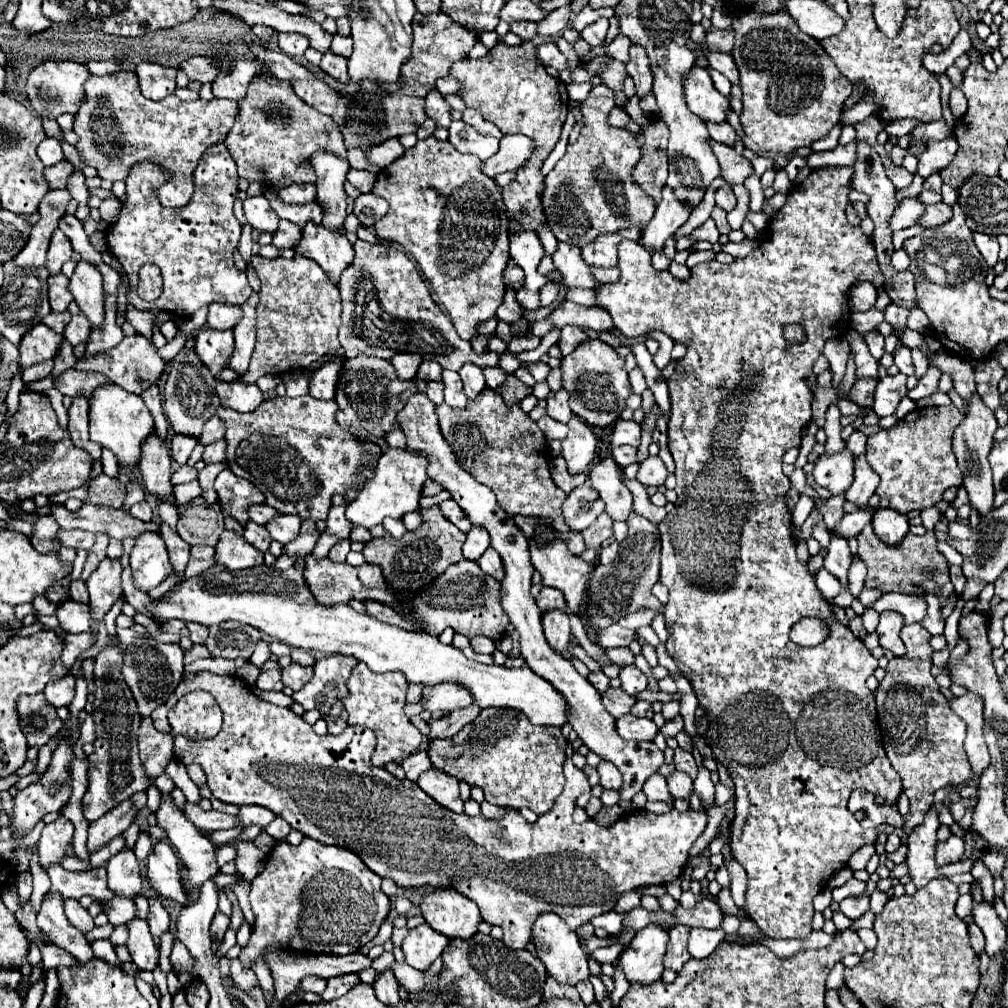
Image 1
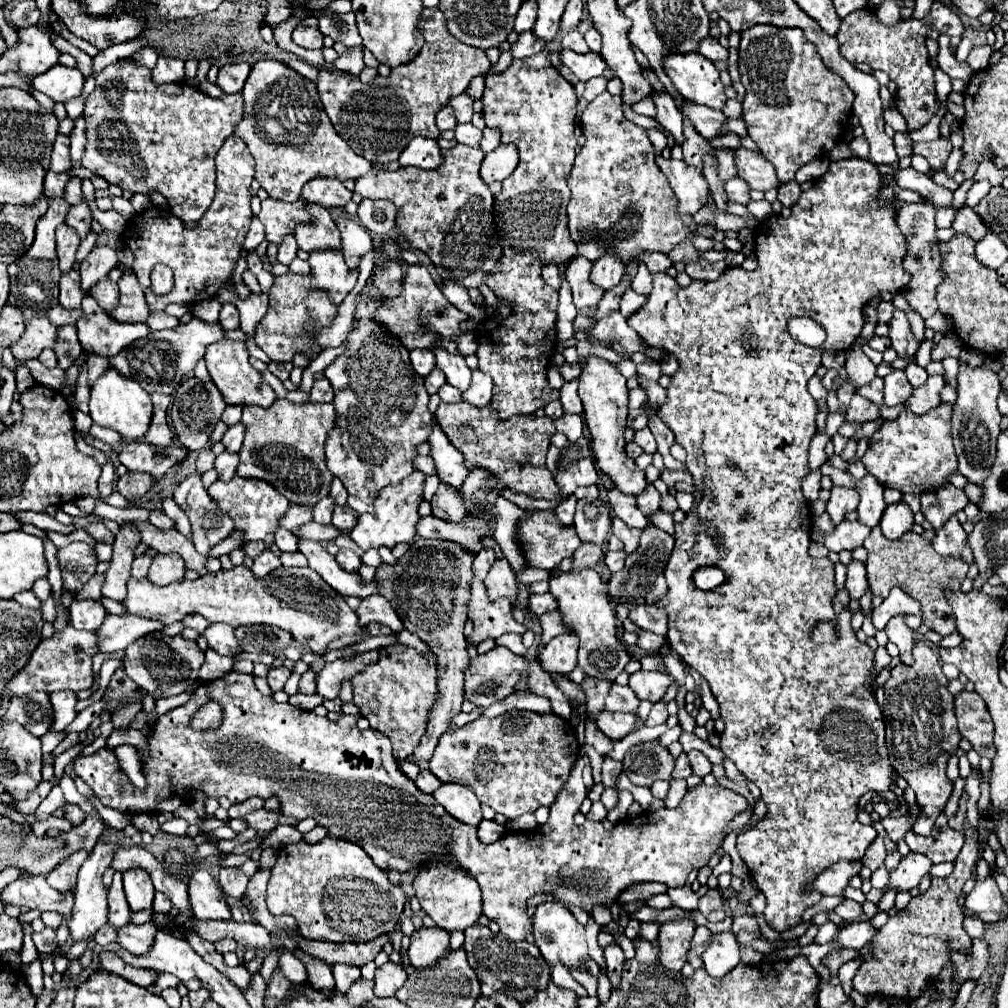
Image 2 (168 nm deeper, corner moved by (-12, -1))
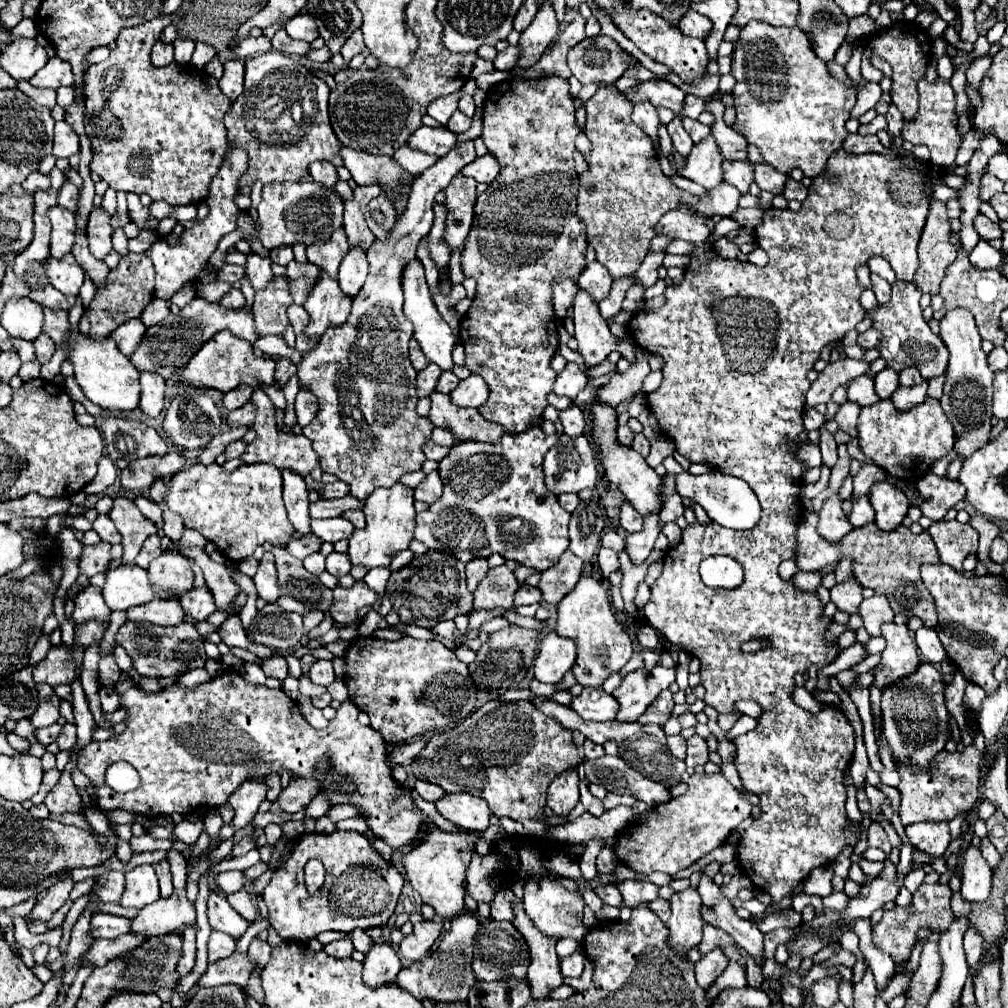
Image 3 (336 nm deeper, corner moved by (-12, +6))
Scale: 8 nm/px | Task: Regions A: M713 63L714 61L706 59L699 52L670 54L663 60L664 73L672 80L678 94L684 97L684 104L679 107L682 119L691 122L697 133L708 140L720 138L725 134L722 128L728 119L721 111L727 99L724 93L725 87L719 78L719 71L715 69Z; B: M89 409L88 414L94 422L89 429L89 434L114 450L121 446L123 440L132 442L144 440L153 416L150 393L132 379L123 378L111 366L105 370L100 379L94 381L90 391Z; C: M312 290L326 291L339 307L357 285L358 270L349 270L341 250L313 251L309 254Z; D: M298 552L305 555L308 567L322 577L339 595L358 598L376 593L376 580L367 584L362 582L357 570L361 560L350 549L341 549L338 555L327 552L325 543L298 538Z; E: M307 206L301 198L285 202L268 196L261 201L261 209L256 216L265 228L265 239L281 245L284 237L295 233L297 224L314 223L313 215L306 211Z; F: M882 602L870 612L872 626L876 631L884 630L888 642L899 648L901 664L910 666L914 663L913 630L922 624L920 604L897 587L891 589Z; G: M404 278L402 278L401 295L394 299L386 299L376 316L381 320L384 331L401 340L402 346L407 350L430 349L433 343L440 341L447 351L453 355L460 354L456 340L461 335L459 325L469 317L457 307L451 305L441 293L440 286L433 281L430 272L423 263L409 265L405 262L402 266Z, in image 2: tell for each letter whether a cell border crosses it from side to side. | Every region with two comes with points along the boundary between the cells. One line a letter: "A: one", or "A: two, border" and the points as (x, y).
A: two, border (684, 100), (705, 104), (720, 110)
B: two, border (94, 423), (112, 428), (124, 439)
C: one
D: two, border (335, 556), (334, 559), (342, 568), (347, 571), (356, 572)
E: one
F: two, border (884, 629), (883, 627), (893, 616), (901, 615), (904, 622), (912, 630)
G: one

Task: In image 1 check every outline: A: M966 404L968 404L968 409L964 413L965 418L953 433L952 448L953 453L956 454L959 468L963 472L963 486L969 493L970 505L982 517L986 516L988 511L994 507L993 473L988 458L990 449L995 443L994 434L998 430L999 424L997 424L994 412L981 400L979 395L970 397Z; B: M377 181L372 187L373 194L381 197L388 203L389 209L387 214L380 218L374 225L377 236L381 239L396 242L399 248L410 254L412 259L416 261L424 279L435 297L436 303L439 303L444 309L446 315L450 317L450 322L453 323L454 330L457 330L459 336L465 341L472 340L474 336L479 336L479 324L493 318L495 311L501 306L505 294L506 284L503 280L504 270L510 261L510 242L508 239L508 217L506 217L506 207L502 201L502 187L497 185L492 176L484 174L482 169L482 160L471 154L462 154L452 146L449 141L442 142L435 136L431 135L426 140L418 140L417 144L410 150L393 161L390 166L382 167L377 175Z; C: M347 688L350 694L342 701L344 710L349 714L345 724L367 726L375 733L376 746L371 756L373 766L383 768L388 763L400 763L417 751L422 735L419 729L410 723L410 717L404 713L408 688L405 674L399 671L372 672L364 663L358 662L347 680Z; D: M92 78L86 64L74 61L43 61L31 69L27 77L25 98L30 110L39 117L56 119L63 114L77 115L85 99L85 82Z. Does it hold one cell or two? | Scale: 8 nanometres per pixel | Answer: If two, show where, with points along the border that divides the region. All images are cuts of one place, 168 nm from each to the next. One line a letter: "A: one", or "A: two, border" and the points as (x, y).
A: one
B: one
C: one
D: one

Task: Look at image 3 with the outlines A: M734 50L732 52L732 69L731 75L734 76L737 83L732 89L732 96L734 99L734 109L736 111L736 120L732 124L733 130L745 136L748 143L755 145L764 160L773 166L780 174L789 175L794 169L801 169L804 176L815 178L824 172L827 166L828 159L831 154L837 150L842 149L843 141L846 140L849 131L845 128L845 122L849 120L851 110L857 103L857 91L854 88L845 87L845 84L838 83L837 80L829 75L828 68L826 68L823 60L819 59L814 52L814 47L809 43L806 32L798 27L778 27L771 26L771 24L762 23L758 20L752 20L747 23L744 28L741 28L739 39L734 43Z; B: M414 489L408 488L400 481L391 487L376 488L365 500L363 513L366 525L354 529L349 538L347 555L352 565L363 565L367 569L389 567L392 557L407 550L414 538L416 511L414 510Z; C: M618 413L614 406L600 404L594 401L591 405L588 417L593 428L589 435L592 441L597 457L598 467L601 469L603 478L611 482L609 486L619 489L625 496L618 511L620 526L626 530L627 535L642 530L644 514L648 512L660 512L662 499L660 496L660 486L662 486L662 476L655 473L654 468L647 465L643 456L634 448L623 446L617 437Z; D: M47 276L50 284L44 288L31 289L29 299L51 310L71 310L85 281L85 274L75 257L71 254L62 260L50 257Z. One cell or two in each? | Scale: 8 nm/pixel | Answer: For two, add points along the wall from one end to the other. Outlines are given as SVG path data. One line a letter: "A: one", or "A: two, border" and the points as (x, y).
A: one
B: one
C: two, border (625, 499), (634, 507), (643, 515)
D: two, border (50, 282), (65, 295), (73, 295), (75, 297)

